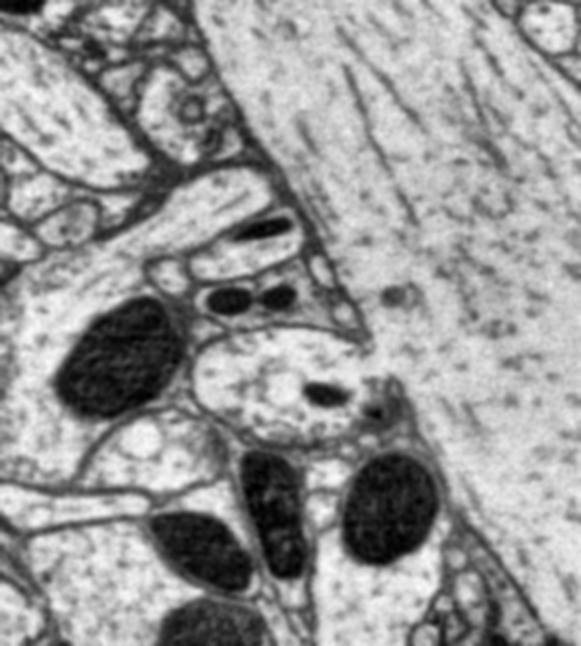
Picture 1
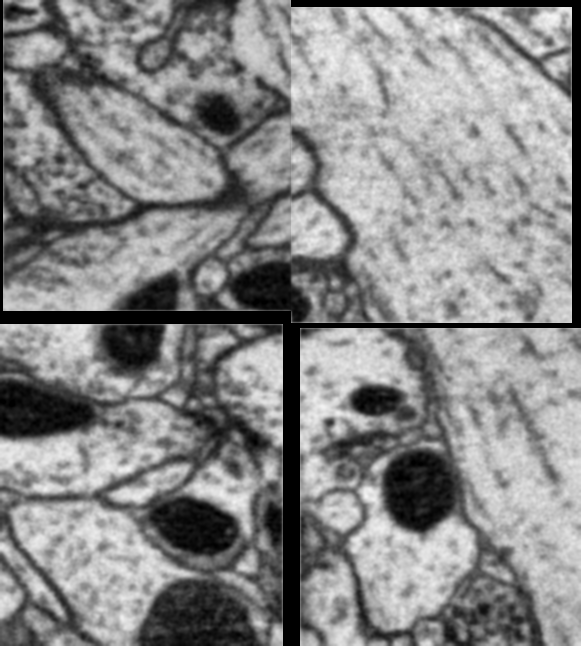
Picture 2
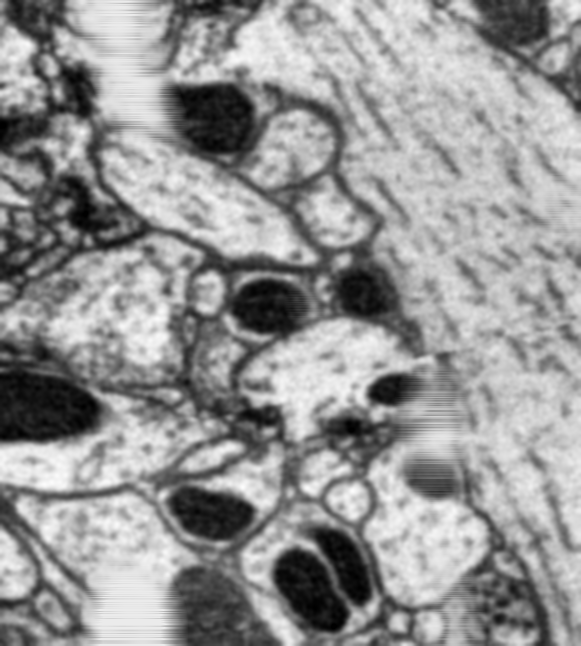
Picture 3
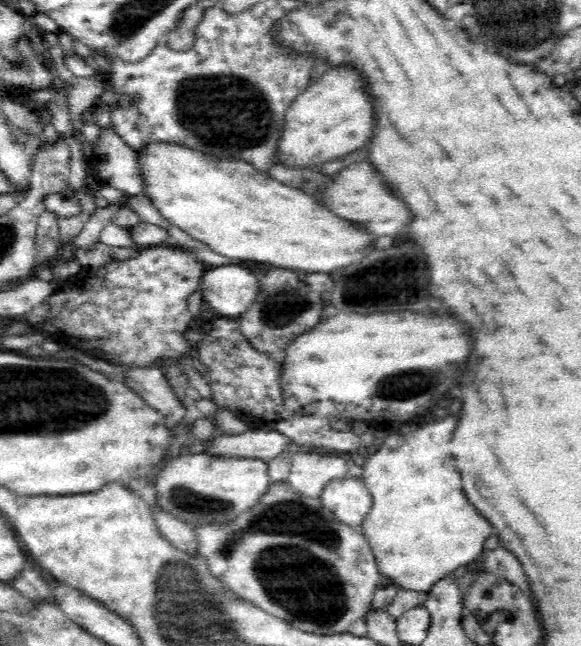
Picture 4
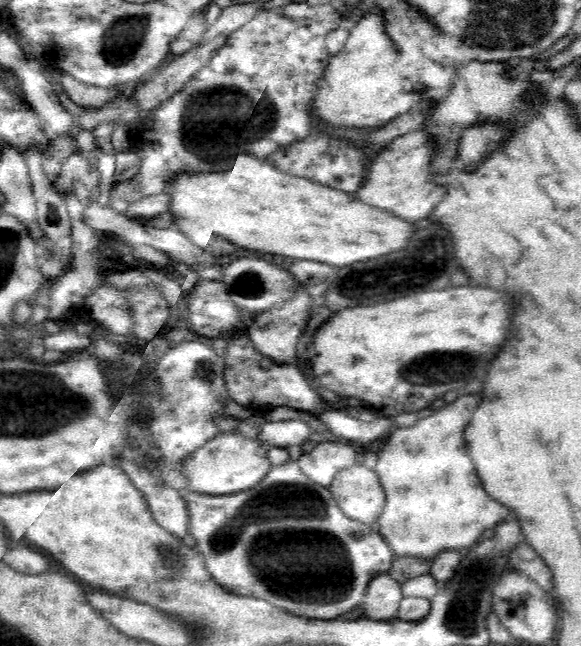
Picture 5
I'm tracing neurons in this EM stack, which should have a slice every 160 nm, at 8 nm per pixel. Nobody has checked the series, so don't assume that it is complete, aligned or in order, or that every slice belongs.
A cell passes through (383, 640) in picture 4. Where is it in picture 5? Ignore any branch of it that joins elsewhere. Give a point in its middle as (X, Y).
(383, 598)

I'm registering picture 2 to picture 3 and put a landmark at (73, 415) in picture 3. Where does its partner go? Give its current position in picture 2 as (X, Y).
(75, 413)

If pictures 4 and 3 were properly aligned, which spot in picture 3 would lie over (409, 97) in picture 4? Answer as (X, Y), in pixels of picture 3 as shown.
(399, 99)

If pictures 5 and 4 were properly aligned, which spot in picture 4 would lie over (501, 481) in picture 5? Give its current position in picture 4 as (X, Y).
(496, 489)

